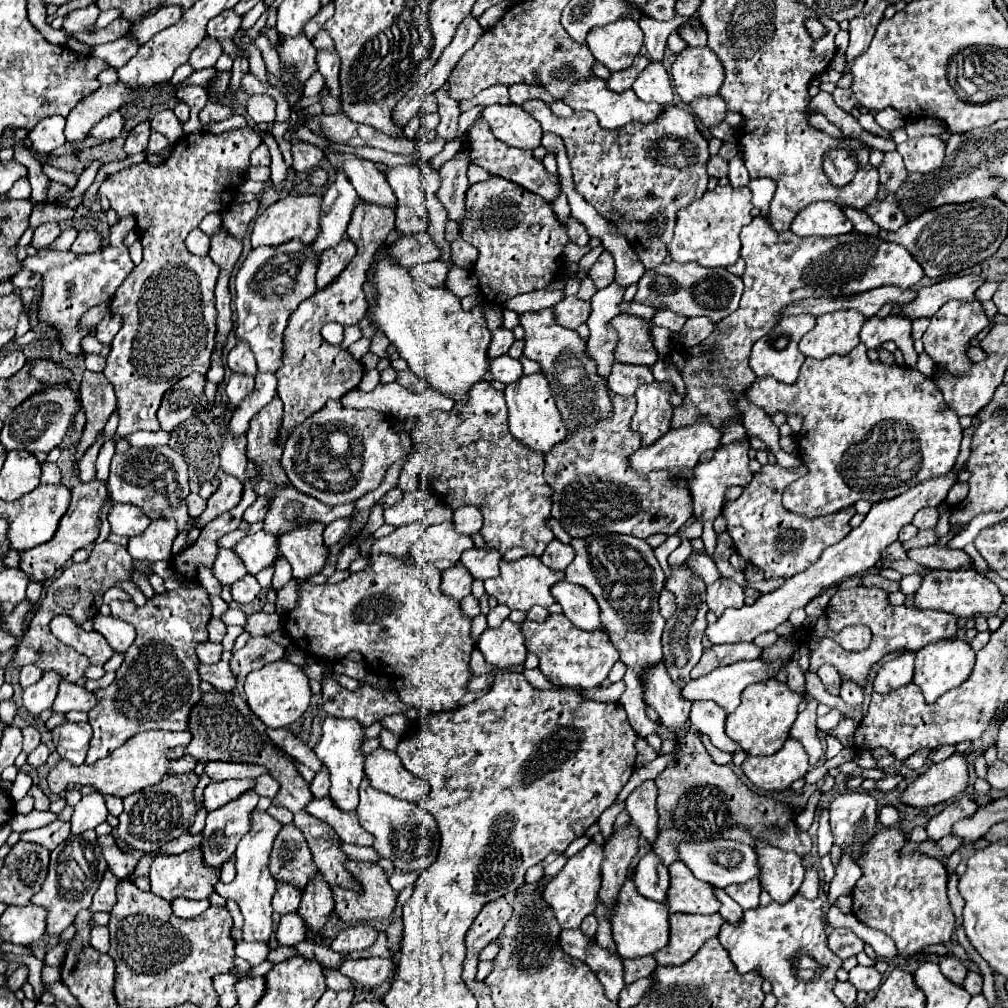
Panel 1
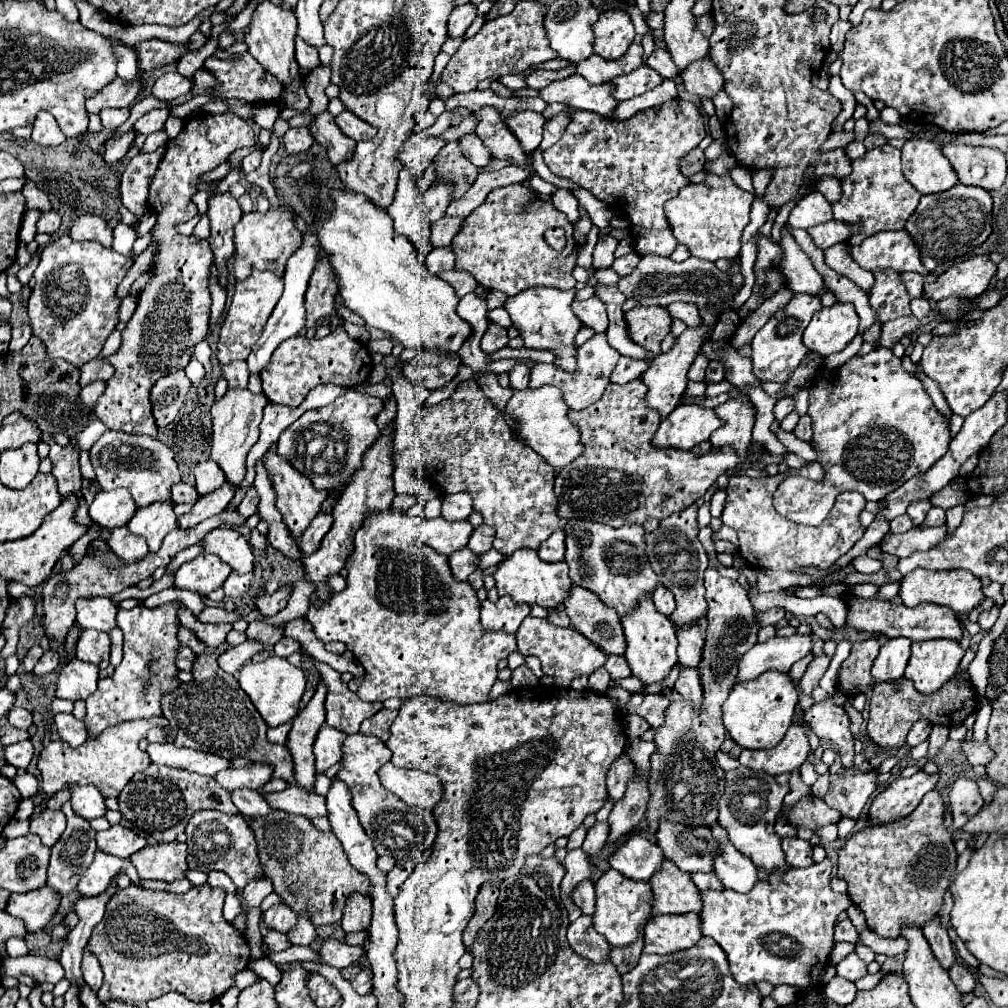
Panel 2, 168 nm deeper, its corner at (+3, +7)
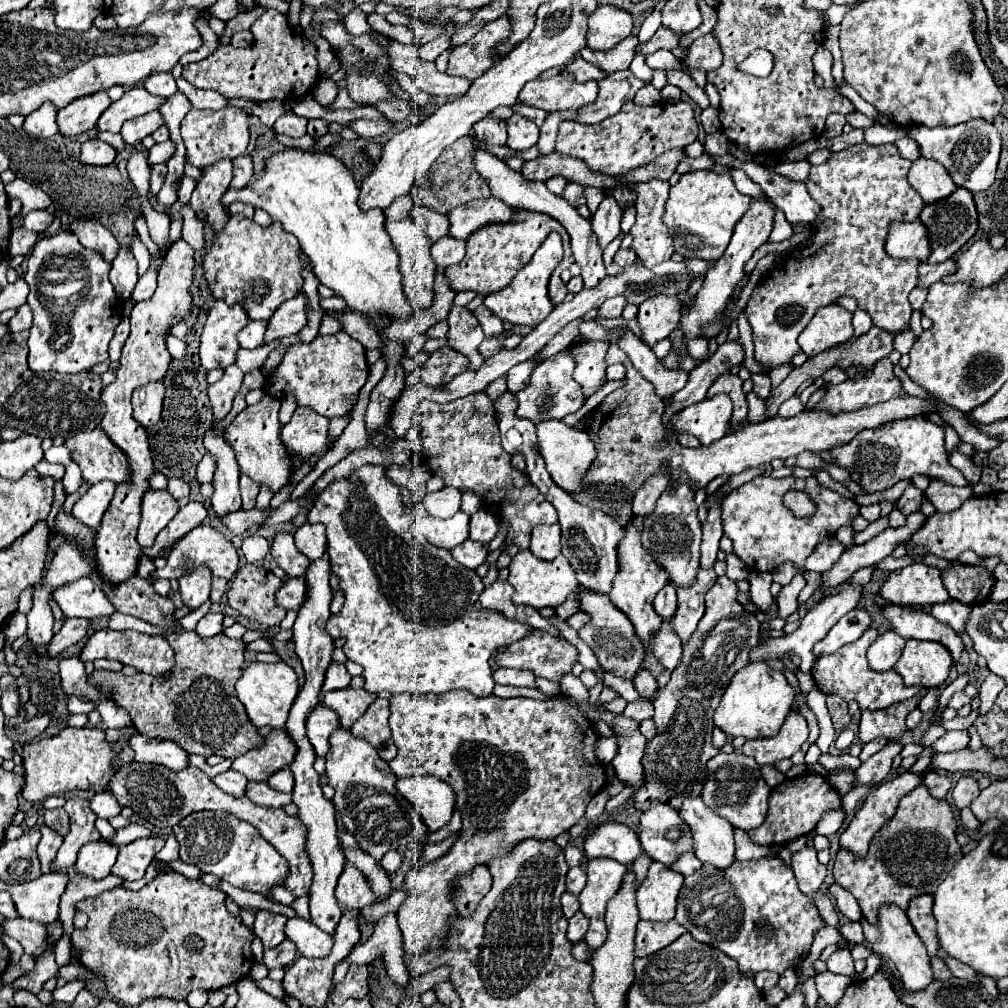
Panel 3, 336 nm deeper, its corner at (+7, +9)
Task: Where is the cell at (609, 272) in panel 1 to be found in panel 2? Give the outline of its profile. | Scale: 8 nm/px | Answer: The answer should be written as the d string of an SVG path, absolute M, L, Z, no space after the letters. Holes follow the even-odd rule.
M610 235L596 243L596 249L594 249L594 263L592 263L594 269L606 269L606 267L612 265L616 245L618 245L618 241L616 241L614 237L610 237Z

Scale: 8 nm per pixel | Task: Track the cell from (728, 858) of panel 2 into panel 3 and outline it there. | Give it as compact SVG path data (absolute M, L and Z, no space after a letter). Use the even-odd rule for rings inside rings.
M688 795L678 815L692 831L694 853L702 863L712 863L718 869L726 869L734 863L734 827L710 811L700 795Z

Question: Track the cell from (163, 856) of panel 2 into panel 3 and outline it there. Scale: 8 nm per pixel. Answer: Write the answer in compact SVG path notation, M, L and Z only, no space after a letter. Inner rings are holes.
M158 837L138 839L134 843L128 843L126 847L120 847L116 865L112 867L112 875L122 877L122 879L142 879L150 859L162 847L164 847L164 841Z

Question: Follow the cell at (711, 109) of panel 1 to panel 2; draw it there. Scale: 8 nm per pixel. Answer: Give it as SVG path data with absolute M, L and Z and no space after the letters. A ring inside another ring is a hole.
M712 59L696 61L680 77L684 81L686 91L696 95L696 97L700 97L700 99L704 99L704 97L712 99L722 89L722 85L724 85L722 73L712 63Z

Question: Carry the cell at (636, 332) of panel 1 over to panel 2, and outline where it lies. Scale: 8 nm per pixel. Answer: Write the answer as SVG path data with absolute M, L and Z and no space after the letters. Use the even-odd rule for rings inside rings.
M634 307L624 313L626 331L632 341L644 347L652 357L660 355L660 341L670 331L672 317L664 307Z

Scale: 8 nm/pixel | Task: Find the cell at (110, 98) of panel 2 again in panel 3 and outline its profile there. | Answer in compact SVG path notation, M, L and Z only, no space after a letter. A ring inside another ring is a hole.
M96 93L96 95L86 95L82 99L74 99L68 107L60 109L56 115L58 123L58 133L62 135L80 135L84 131L90 131L96 127L96 121L104 109L108 109L112 101L108 99L106 93Z

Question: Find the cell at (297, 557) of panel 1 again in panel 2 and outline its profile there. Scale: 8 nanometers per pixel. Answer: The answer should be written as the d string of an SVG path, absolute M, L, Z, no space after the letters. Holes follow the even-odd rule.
M270 447L270 449L268 449L268 453L264 455L264 465L266 465L266 469L270 471L270 479L272 479L272 483L274 483L276 493L278 493L278 503L276 503L276 505L278 505L282 517L284 517L284 523L286 523L286 527L290 529L294 541L298 541L298 539L302 537L304 529L308 529L310 521L320 513L320 505L322 505L322 501L328 497L328 491L316 491L316 489L312 487L312 483L310 483L304 475L300 475L286 459L278 457L276 447Z

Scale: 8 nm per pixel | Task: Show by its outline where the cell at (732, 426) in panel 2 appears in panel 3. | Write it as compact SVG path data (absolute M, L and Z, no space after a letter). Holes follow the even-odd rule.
M732 373L720 375L708 389L708 397L716 393L726 393L732 403L734 403L734 415L732 415L732 425L738 425L746 415L748 415L748 405L746 405L746 395L742 391L742 379Z

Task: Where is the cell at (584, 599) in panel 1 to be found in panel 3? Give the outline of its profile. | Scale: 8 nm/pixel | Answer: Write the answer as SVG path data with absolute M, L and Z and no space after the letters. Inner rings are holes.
M582 593L580 603L582 603L582 611L586 611L592 617L592 621L578 631L578 637L594 651L604 671L620 679L632 681L634 675L642 669L646 657L646 649L642 647L642 641L638 639L638 635L634 635L634 625L630 623L630 619L626 619L626 615L622 615L622 611L618 611L618 607L610 603L608 595Z

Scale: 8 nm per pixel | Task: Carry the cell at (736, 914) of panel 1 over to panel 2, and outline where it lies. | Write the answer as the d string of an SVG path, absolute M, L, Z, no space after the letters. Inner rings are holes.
M692 873L690 877L700 891L722 891L724 889L714 873Z

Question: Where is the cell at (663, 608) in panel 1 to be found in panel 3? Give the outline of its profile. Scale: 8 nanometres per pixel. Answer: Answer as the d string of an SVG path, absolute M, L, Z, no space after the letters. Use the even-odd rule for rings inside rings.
M670 583L670 585L666 585L666 587L656 595L656 599L654 599L654 609L656 609L656 613L662 615L664 619L670 619L670 617L674 615L674 611L676 611L676 605L678 605L678 601L676 601L676 587Z

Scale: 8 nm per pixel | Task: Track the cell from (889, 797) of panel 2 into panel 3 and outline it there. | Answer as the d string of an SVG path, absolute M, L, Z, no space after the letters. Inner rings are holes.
M906 771L906 773L898 775L898 777L894 777L892 781L884 781L884 783L880 783L876 789L872 789L872 791L868 793L868 797L864 799L862 807L856 811L854 819L850 821L850 825L846 827L846 831L840 835L840 847L846 849L846 851L850 851L850 853L854 853L854 855L858 855L858 857L866 857L868 843L870 843L872 835L874 835L888 819L892 819L892 815L896 813L898 801L900 801L906 793L910 793L914 787L918 787L920 783L922 783L922 779L920 779L916 773Z

